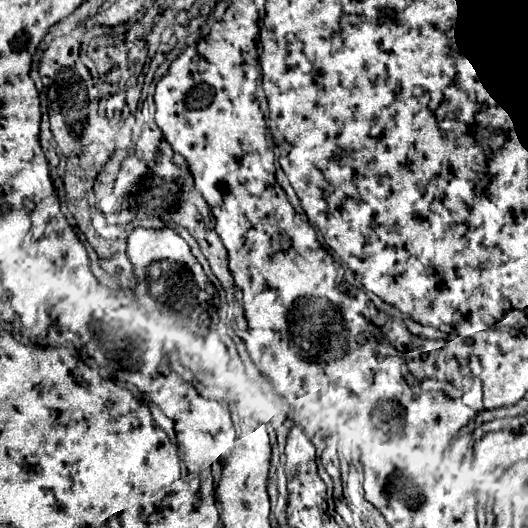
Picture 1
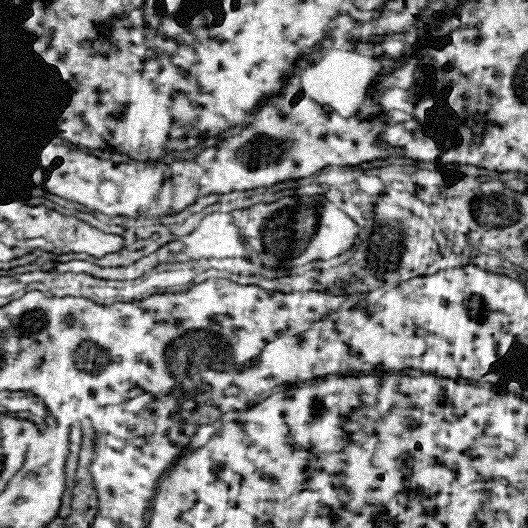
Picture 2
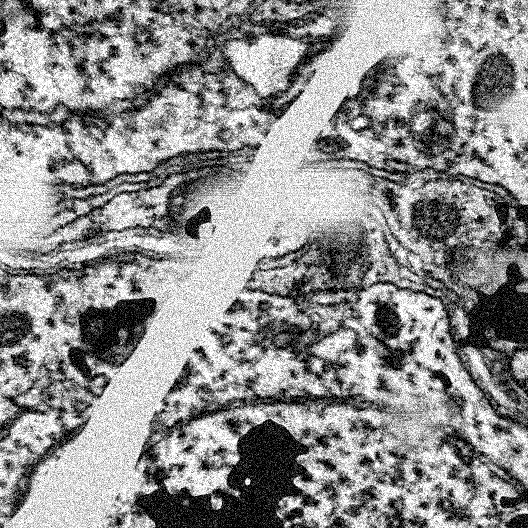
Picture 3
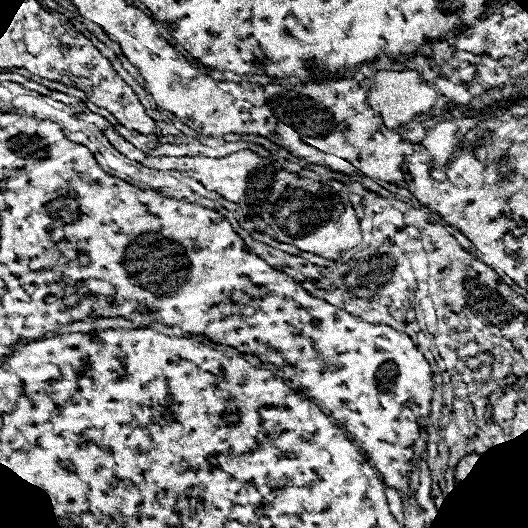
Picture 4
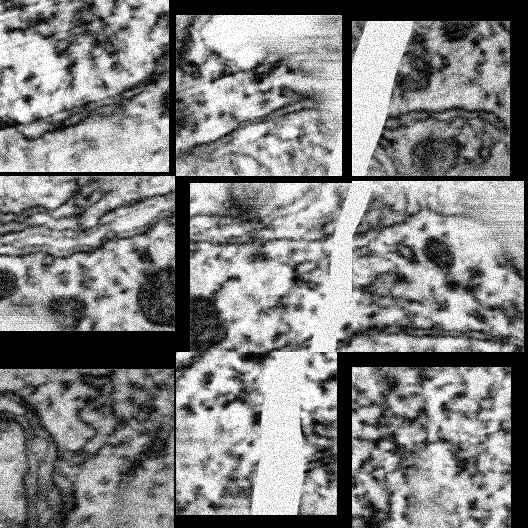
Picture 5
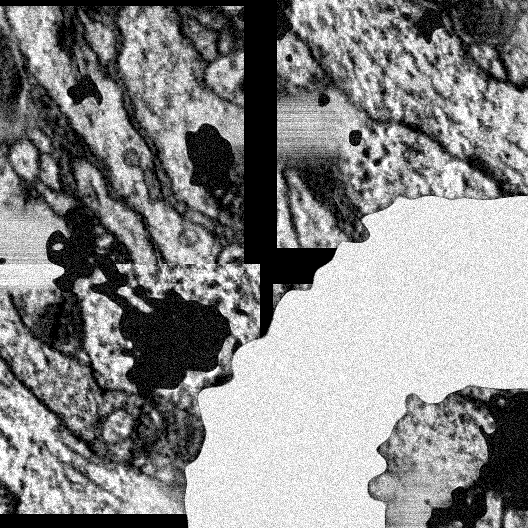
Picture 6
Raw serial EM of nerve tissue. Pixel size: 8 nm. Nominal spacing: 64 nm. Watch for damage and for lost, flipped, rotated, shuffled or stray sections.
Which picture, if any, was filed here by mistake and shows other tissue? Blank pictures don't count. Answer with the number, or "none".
6

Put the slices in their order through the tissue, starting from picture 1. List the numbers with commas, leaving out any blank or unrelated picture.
1, 4, 2, 5, 3

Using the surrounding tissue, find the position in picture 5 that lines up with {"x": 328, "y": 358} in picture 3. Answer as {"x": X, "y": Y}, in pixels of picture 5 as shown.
{"x": 377, "y": 294}

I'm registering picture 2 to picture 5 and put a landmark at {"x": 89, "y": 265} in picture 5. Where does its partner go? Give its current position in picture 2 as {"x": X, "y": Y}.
{"x": 125, "y": 315}

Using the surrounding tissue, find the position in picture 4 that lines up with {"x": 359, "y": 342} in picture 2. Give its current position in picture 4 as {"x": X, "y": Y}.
{"x": 269, "y": 338}

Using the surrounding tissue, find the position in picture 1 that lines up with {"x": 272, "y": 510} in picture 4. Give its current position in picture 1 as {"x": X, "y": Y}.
{"x": 368, "y": 59}

